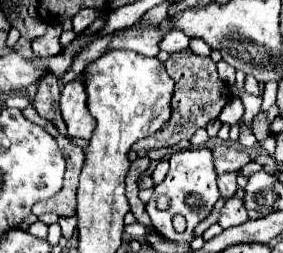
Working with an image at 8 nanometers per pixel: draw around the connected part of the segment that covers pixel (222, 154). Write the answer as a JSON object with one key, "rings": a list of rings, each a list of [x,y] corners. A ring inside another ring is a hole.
{"rings":[[[217,145],[213,149],[213,165],[215,165],[217,175],[221,175],[225,171],[239,171],[249,161],[251,161],[251,157],[245,151],[233,149],[229,145]]]}

